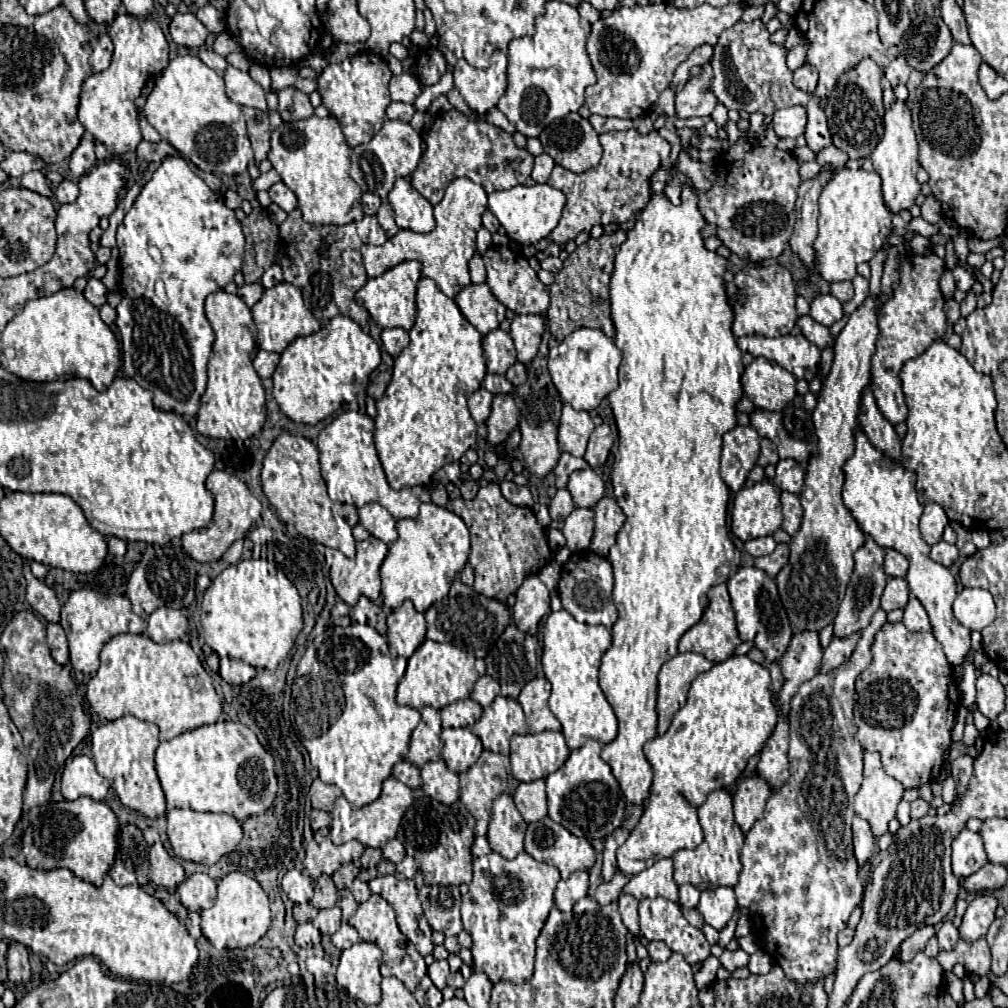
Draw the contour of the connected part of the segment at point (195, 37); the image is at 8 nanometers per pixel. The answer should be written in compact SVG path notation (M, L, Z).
M177 12L169 24L169 32L171 32L171 38L175 44L187 46L187 48L203 46L205 38L209 34L209 30L191 12L187 12L187 14Z

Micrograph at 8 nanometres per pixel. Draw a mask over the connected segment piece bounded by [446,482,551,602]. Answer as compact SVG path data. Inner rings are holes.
M495 482L479 488L477 496L471 502L458 498L449 500L446 505L448 510L457 514L462 507L461 518L471 532L469 564L475 570L473 588L479 594L505 602L511 594L515 594L515 590L533 570L537 574L551 558L551 548L547 542L545 528L537 522L531 508L513 506L511 502L507 502L501 494L499 484Z

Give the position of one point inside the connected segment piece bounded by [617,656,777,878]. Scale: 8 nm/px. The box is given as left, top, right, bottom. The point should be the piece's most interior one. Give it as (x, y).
(728, 715)

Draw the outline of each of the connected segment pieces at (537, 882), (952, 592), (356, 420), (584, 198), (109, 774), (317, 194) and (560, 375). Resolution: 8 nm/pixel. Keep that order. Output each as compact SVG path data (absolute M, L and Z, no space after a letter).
M489 852L481 858L473 860L473 882L469 884L469 892L463 896L461 916L465 932L473 938L473 972L487 974L487 978L497 984L501 980L509 980L511 984L523 984L533 976L535 964L535 940L549 916L549 910L555 906L553 892L557 882L561 880L559 870L551 864L537 862L527 852L521 852L517 858L507 860L497 852Z
M861 430L857 432L855 454L847 460L843 470L845 470L845 488L843 488L845 506L851 510L861 530L867 532L881 548L893 548L909 560L909 572L905 576L909 592L927 610L933 636L941 642L949 664L951 666L961 664L971 648L971 632L957 622L951 608L953 600L959 594L957 578L951 574L947 566L937 564L929 558L929 544L921 538L919 518L923 514L923 506L919 504L915 494L915 474L891 462L887 456L875 450Z
M343 412L329 426L325 426L317 438L317 448L321 456L321 474L327 482L329 498L333 502L345 502L353 506L363 506L369 502L377 502L387 508L395 518L415 518L421 502L429 502L427 488L407 488L407 490L391 490L385 480L385 472L377 458L377 450L373 444L373 420L361 412Z
M635 128L625 132L605 132L599 136L603 146L603 158L597 168L575 178L573 172L555 166L549 178L549 186L561 190L567 196L567 204L557 228L549 234L549 240L555 244L565 244L573 240L579 232L591 230L595 224L607 226L611 222L623 224L629 222L645 208L649 202L649 176L659 168L661 160L665 160L671 152L667 140L663 140L657 130L649 134L639 134Z
M123 716L111 722L103 722L91 734L91 752L97 772L109 780L111 788L117 792L119 800L125 806L149 818L157 818L165 814L165 796L153 762L157 746L159 746L157 724L137 720L135 716Z
M335 116L283 122L271 132L269 162L281 176L283 184L295 192L303 220L311 224L349 224L363 218L361 194L357 182L349 176L351 148Z
M579 328L559 346L550 349L547 368L563 402L571 404L575 410L593 410L617 388L617 370L621 360L621 350L615 346L613 338L607 338L597 328Z

